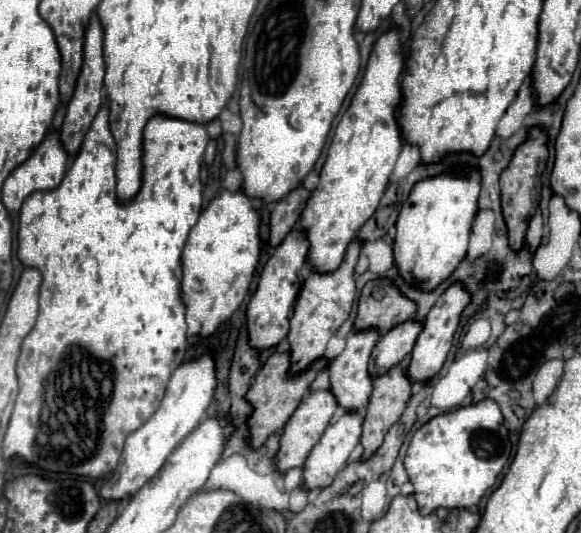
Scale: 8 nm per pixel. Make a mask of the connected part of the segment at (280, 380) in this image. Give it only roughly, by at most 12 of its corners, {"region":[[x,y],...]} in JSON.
{"region":[[272,353],[248,391],[252,447],[286,425],[310,391],[322,357],[290,375],[290,353]]}

